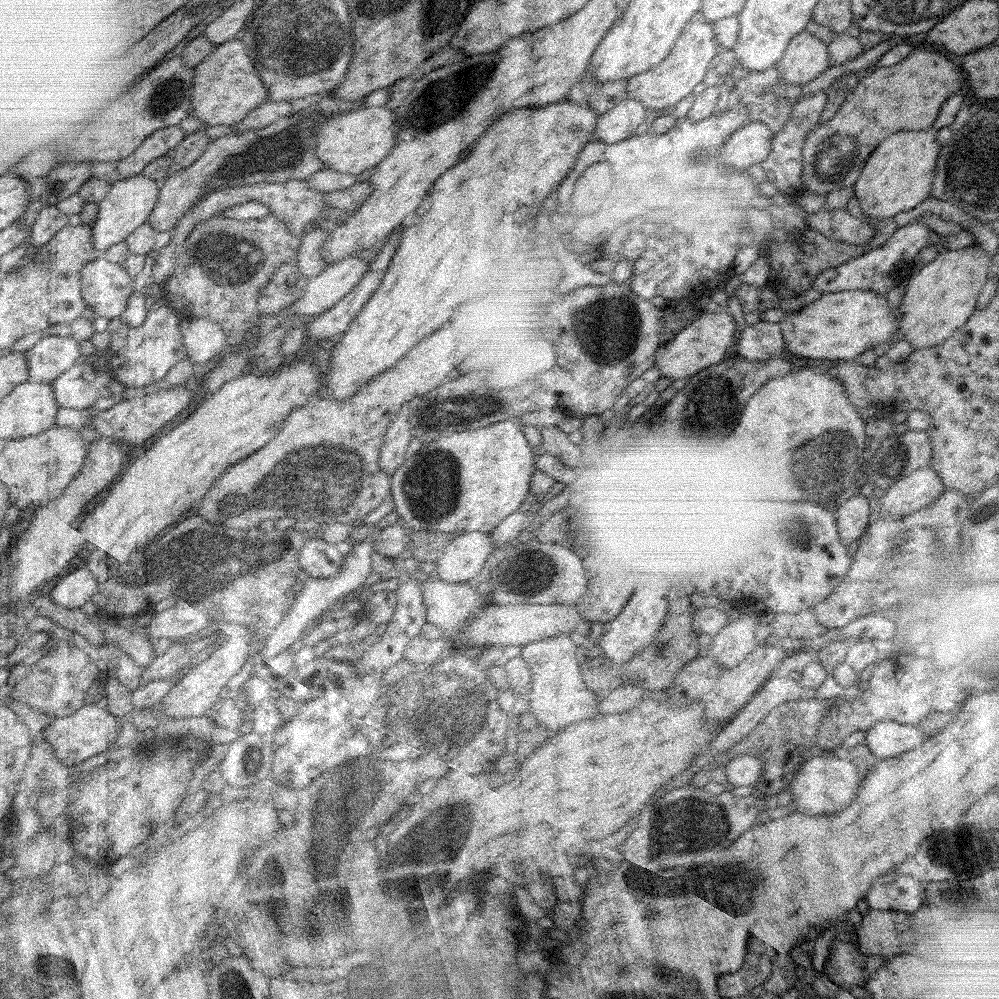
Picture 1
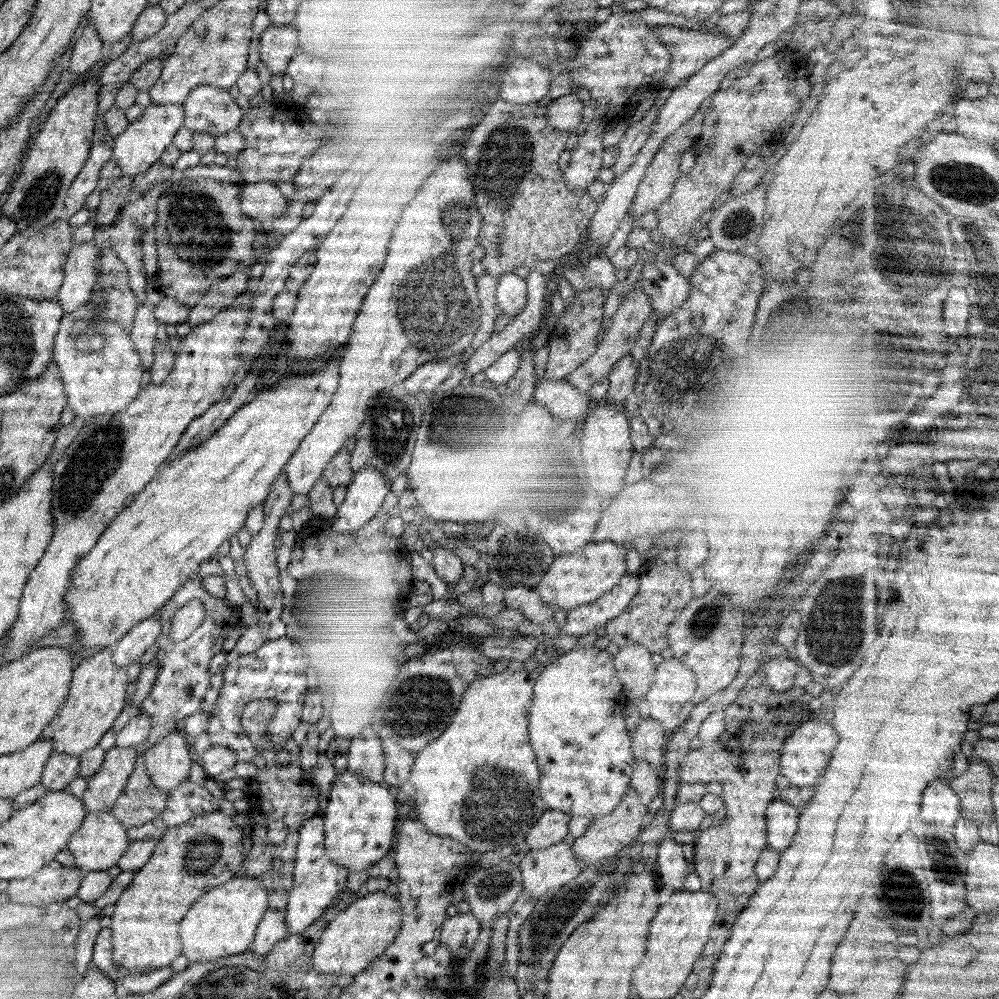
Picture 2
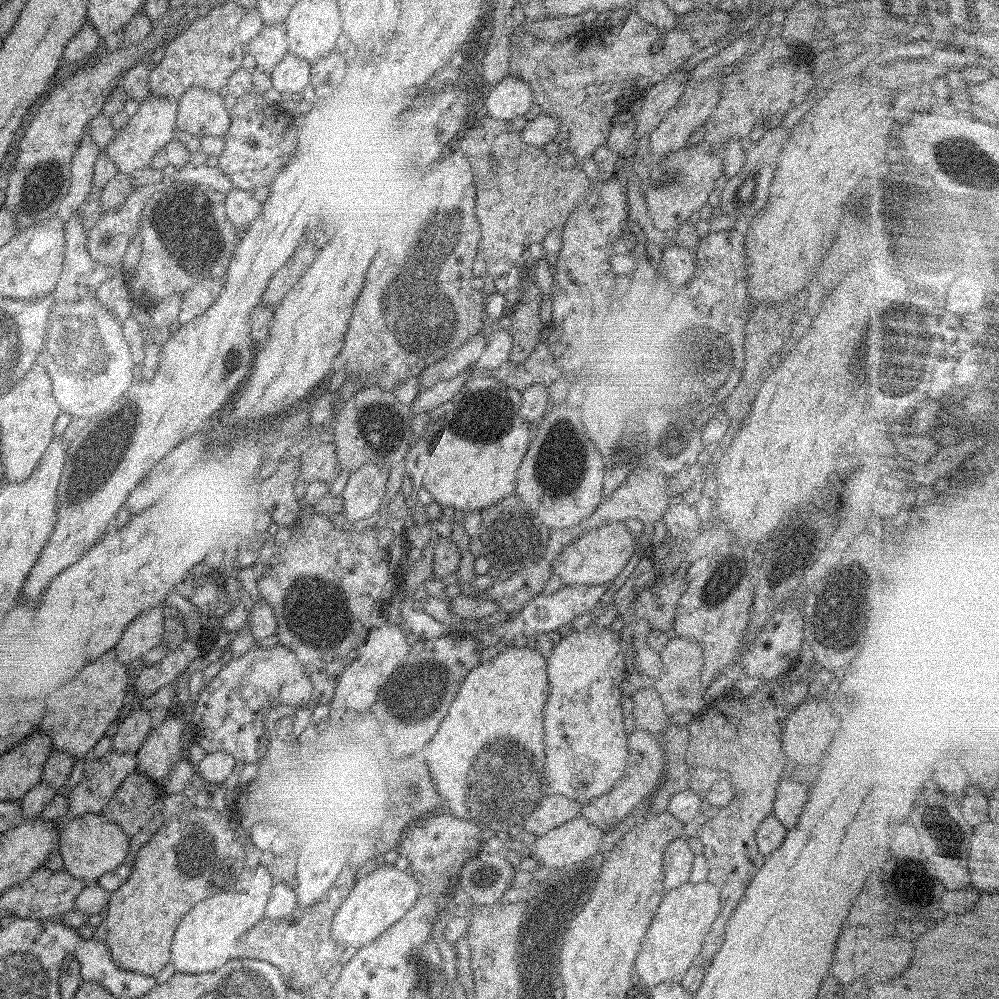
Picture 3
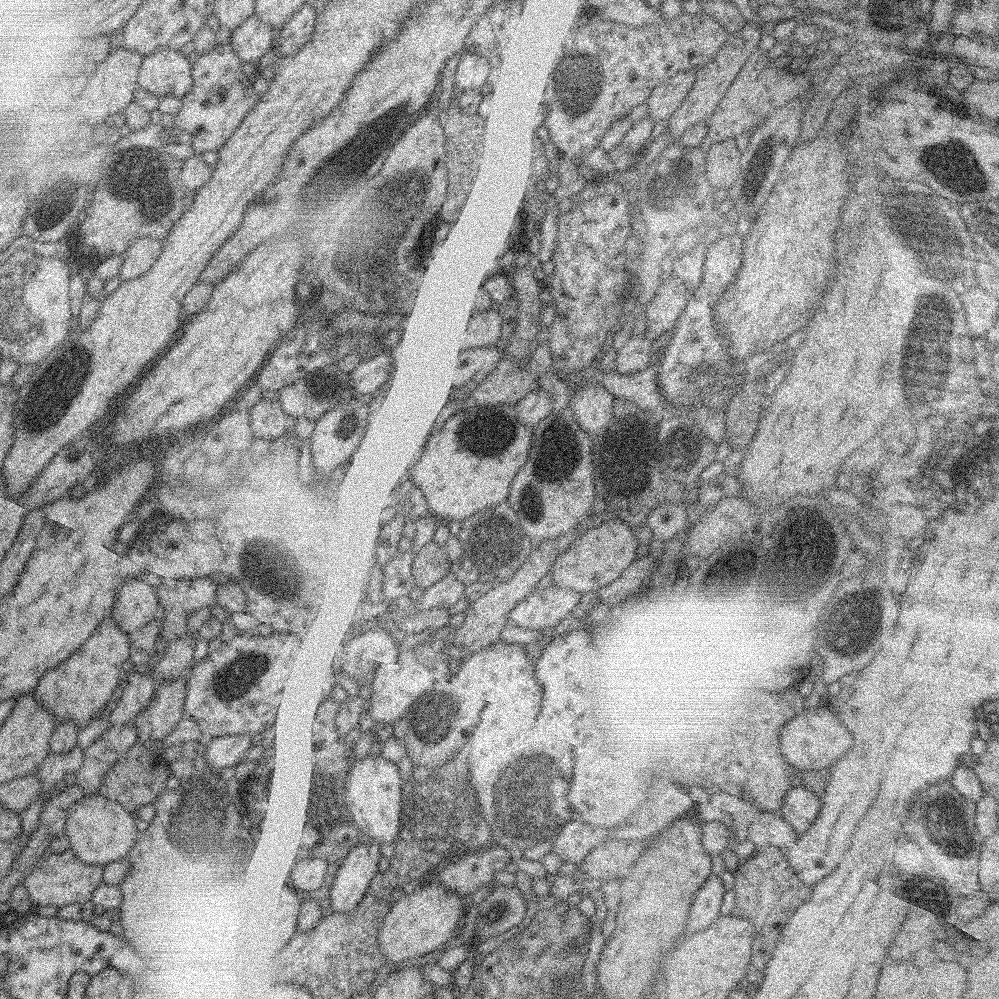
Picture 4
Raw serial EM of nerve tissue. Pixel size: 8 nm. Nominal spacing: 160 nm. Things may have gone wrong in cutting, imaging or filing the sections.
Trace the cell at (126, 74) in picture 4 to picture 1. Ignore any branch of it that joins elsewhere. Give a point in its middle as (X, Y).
(128, 206)

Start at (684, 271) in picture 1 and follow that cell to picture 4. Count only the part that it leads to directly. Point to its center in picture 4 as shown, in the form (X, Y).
(237, 692)

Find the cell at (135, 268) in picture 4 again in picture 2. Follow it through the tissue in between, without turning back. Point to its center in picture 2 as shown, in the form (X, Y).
(218, 299)

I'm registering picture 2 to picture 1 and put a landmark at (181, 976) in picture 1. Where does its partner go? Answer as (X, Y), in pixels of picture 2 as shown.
(938, 132)

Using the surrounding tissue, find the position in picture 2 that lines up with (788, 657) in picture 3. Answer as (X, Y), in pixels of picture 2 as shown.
(782, 671)

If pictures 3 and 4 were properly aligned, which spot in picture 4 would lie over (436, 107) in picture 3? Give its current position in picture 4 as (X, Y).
(408, 80)

